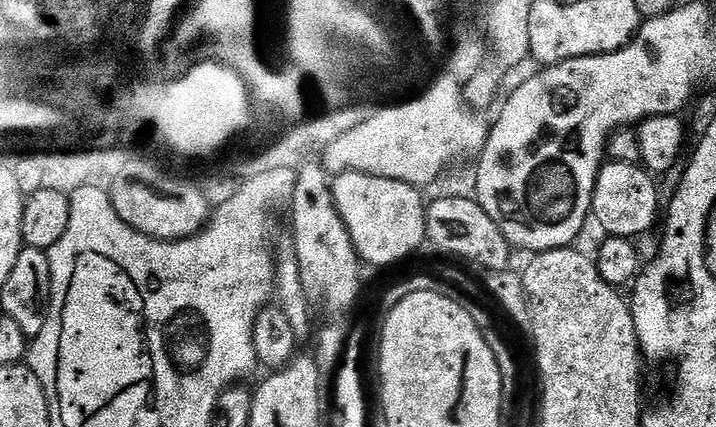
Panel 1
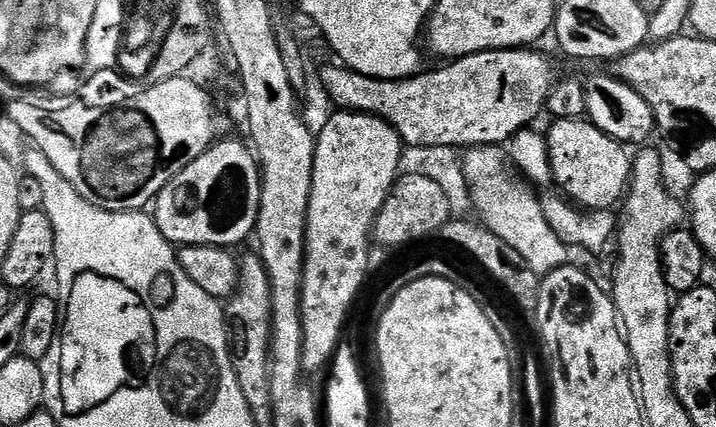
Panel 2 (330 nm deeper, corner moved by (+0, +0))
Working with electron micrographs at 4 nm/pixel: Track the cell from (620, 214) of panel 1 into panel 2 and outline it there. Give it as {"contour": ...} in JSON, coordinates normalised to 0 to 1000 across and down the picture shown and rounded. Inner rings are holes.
{"contour":[[[820,279],[778,281],[770,295],[771,302],[764,302],[763,326],[771,382],[771,419],[779,440],[782,431],[781,447],[816,492],[855,492],[860,475],[862,485],[880,440],[883,375],[878,349],[841,314],[841,304],[835,304]]]}

